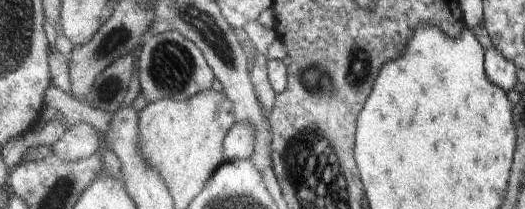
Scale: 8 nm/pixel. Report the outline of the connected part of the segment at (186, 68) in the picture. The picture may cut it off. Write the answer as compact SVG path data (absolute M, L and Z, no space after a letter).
M177 30L148 37L138 57L140 91L147 105L161 100L184 102L205 90L211 90L216 75L201 48Z

